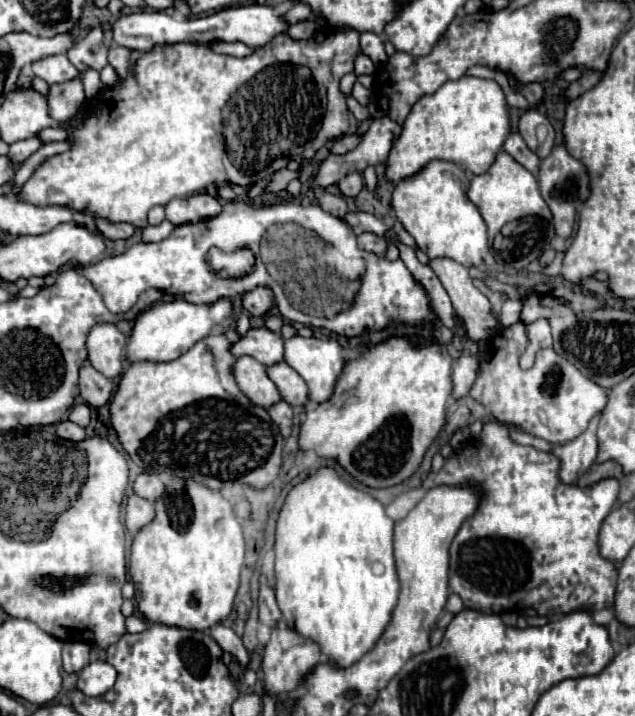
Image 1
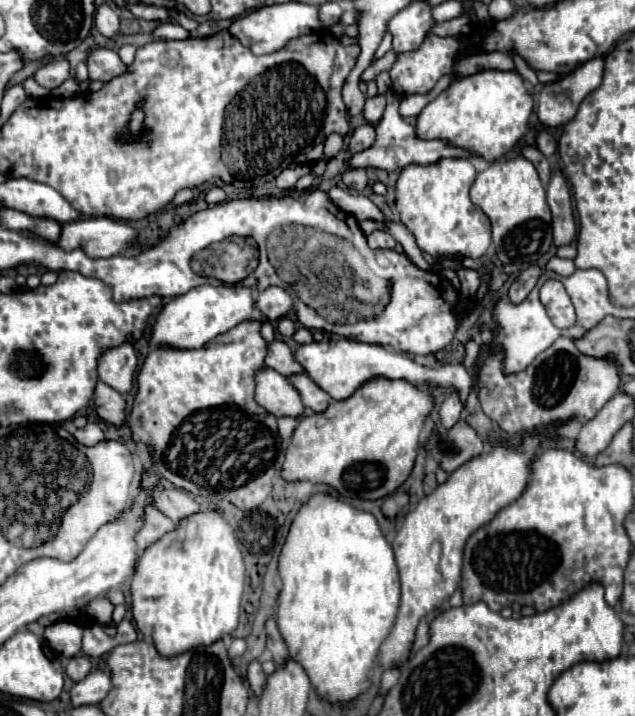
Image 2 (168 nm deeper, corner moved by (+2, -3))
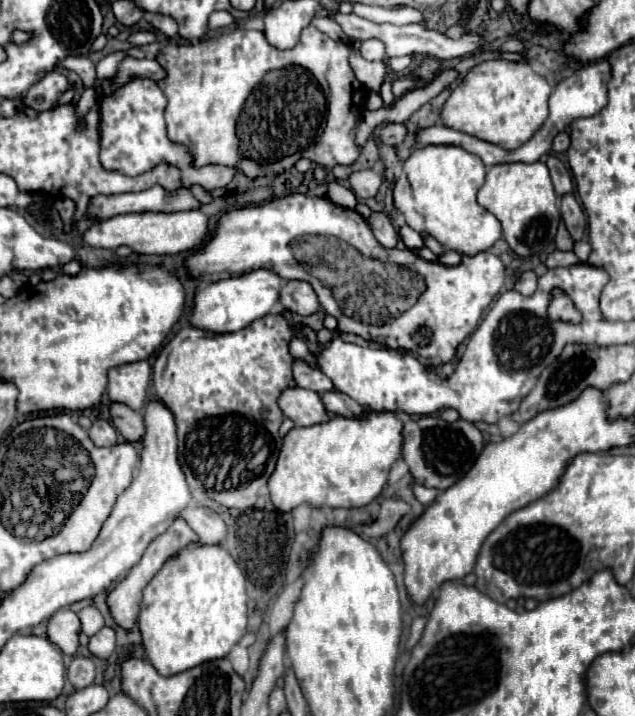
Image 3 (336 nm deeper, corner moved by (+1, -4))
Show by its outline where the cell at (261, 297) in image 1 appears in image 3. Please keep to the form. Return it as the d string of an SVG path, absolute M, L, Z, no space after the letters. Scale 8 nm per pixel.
M299 280L287 282L279 290L279 302L283 304L285 310L295 312L299 316L309 316L319 310L319 300L313 288L307 282L299 282Z

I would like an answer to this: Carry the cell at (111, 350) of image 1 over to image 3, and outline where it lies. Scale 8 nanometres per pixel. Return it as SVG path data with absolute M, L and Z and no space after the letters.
M145 360L127 362L109 370L109 398L113 402L127 404L133 410L141 410L151 380L151 366Z

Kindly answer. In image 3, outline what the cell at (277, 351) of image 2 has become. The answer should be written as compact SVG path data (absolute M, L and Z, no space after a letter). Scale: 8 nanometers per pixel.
M293 358L293 378L295 378L297 386L307 388L307 390L315 390L319 394L327 392L327 390L333 390L331 380L321 370L309 366L301 358Z

